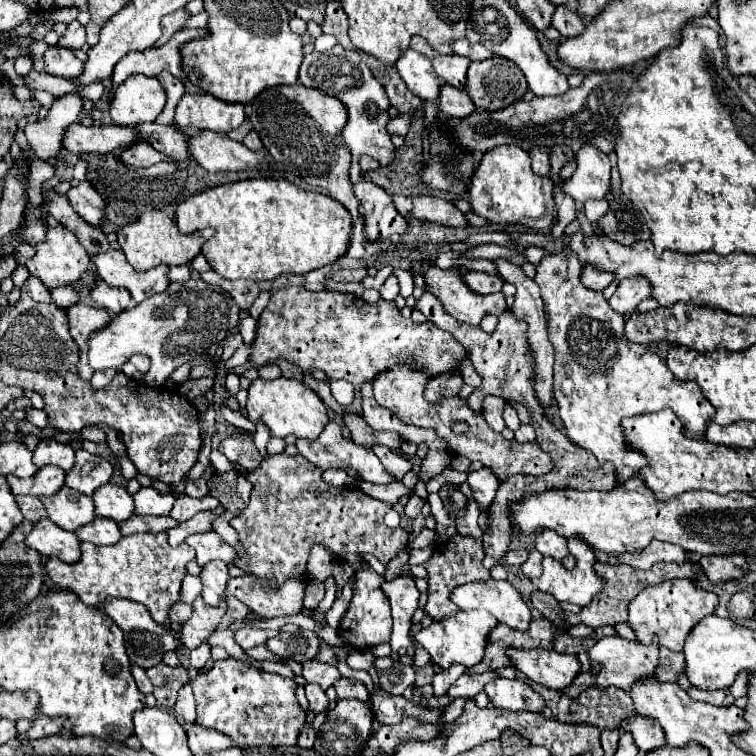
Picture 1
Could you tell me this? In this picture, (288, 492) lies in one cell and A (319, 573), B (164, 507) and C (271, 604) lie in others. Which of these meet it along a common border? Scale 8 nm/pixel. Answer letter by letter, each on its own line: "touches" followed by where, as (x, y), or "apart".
A: touches (309, 556)
B: apart
C: touches (270, 584)

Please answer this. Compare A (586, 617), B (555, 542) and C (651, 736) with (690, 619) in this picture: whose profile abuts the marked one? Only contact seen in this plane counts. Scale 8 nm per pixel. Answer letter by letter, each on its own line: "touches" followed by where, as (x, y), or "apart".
A: touches (652, 585)
B: apart
C: apart

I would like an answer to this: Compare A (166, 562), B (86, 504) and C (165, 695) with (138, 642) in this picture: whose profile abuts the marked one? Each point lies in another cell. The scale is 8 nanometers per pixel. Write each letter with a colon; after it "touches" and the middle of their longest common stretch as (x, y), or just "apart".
A: touches (135, 602)
B: apart
C: touches (154, 665)

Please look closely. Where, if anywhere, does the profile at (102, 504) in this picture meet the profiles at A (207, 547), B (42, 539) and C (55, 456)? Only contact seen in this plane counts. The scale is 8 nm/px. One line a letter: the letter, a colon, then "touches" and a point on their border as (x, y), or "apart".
A: apart
B: apart
C: apart

